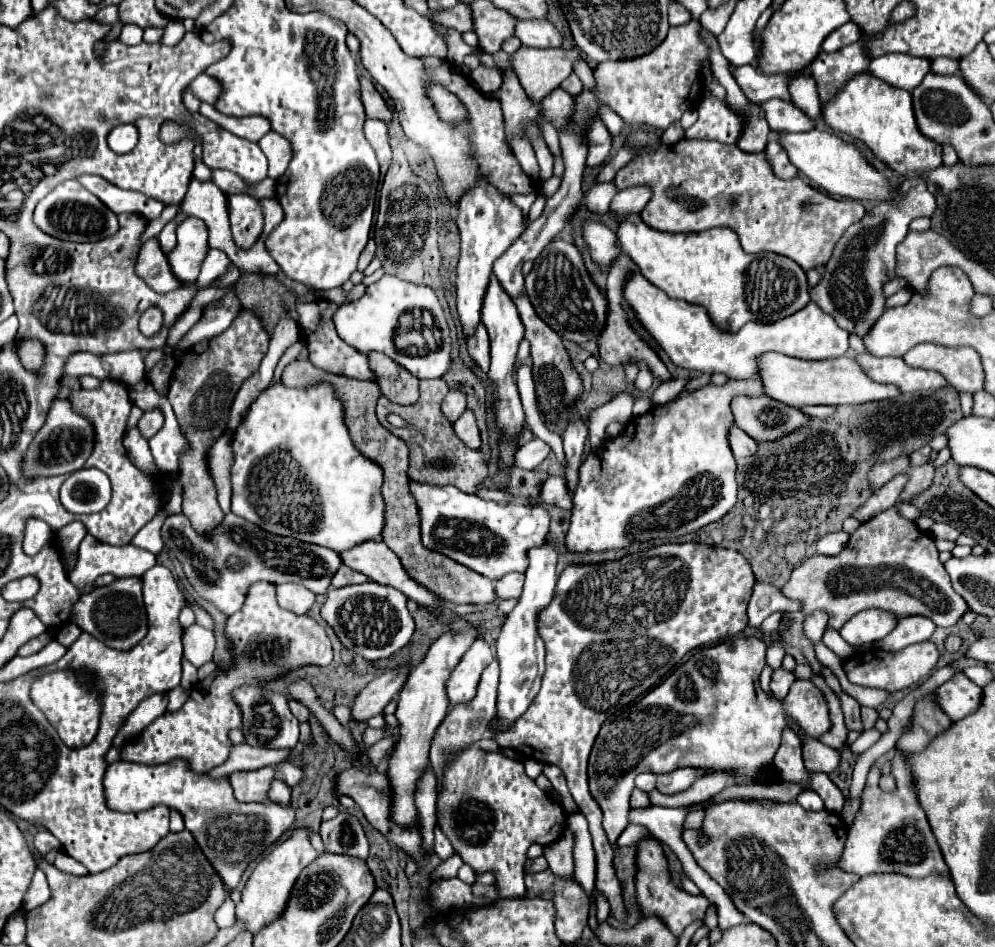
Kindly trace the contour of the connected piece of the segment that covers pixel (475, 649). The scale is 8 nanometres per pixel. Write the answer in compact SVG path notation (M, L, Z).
M478 638L472 644L472 648L462 656L460 664L456 666L446 684L450 706L472 700L472 696L476 694L476 684L480 680L480 674L492 660L494 654L490 644L486 642L486 638Z

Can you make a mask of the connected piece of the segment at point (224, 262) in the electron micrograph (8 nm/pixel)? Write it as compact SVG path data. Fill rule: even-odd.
M208 250L204 262L202 262L202 272L198 276L198 290L204 290L204 288L220 288L218 286L218 280L228 272L230 268L230 260L228 256L222 252L222 250Z

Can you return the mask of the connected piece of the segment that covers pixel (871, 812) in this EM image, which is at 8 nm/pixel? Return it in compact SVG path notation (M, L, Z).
M902 752L894 756L892 772L896 778L896 790L882 792L880 786L875 784L873 772L869 770L864 792L860 796L860 808L854 816L854 822L848 826L844 852L834 866L860 878L884 872L904 874L910 878L926 878L930 874L948 876L948 866L944 864L942 852L936 844L936 838L932 836L930 824L922 808L916 804L914 780Z

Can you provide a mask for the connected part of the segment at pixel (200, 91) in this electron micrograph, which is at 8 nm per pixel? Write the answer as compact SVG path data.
M200 74L198 78L194 78L188 86L188 90L200 100L200 102L208 102L214 104L216 96L220 96L220 86L216 84L216 80L212 80L210 76Z

